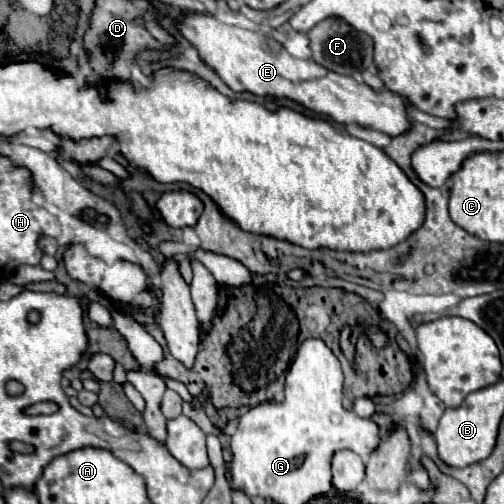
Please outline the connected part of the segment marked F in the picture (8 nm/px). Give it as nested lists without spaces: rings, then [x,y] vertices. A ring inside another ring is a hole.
[[[327,18],[321,24],[317,24],[315,28],[311,28],[307,32],[309,38],[309,48],[311,48],[311,58],[337,72],[337,74],[355,74],[361,70],[369,70],[373,64],[373,40],[369,40],[369,36],[365,36],[363,32],[357,32],[355,28],[349,28],[349,24],[345,24],[345,20],[341,18]]]

